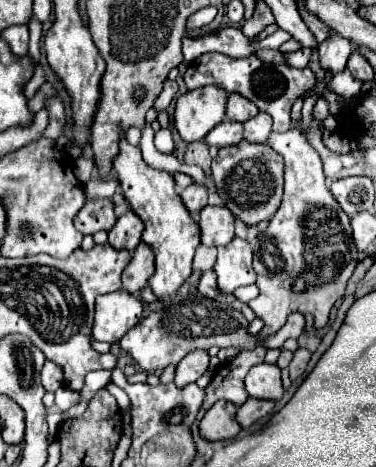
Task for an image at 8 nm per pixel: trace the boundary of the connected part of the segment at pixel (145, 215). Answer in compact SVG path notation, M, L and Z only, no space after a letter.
M121 135L119 153L113 159L113 171L117 173L125 201L145 225L141 239L151 247L155 255L155 273L149 279L149 287L159 299L163 299L165 295L175 295L177 289L183 285L183 281L191 275L191 261L195 249L201 243L199 225L189 215L181 197L177 195L173 175L163 169L149 167L141 157L141 149L137 145L129 145L125 135Z

